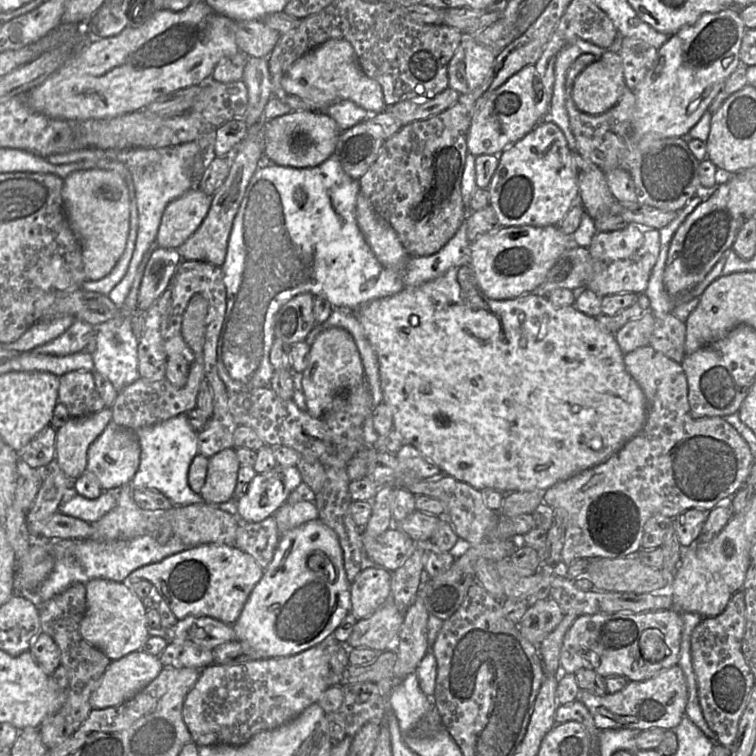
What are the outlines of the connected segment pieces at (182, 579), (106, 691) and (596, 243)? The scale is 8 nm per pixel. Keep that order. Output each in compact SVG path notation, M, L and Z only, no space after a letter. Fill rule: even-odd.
M202 544L190 547L160 562L138 568L130 573L126 582L130 584L138 580L147 580L152 583L158 599L164 600L169 605L178 620L187 617L206 616L233 625L239 618L250 593L262 578L263 573L264 570L252 556L235 546Z
M142 650L112 661L90 696L92 709L122 704L153 681L163 668L159 656Z
M629 224L620 230L597 231L588 249L594 262L594 274L587 289L601 298L624 292L641 295L647 289L651 271L659 256L660 234L655 228Z

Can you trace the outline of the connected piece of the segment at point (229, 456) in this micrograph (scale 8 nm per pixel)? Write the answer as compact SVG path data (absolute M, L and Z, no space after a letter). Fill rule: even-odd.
M235 448L224 449L209 458L200 495L206 503L221 504L233 498L240 462Z

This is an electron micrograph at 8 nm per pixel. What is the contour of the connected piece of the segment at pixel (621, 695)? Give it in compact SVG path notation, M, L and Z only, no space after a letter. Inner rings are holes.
M676 665L648 680L628 681L622 690L615 693L594 694L580 690L578 700L590 711L600 730L616 728L629 728L637 731L650 728L674 730L686 715L687 681L681 667Z

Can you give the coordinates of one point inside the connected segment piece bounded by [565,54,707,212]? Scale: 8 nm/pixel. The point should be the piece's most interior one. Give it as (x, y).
(665, 172)

